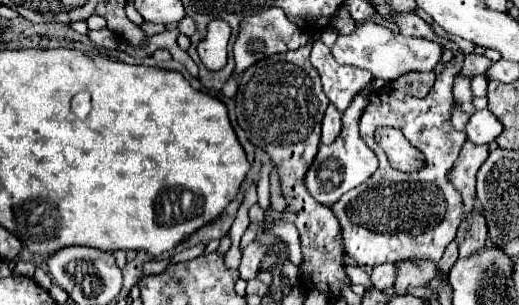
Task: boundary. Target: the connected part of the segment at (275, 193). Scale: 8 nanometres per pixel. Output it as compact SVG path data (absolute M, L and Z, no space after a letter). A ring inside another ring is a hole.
M271 171L271 207L273 207L273 211L285 211L287 209L287 201L281 195L277 171Z

